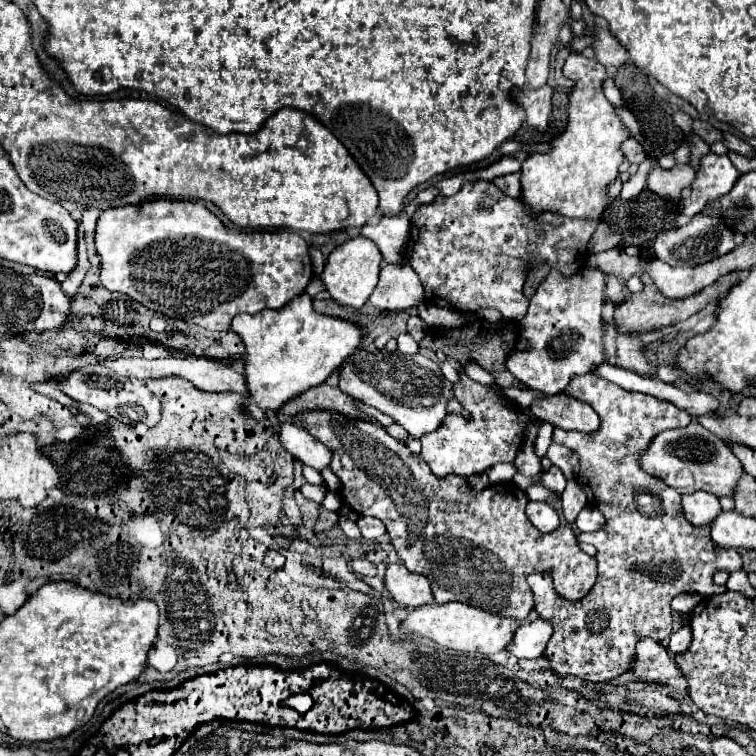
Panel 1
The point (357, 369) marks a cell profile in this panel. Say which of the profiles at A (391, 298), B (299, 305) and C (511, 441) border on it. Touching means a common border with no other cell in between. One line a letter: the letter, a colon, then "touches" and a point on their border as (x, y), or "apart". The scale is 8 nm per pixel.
A: apart
B: touches (346, 358)
C: touches (433, 429)

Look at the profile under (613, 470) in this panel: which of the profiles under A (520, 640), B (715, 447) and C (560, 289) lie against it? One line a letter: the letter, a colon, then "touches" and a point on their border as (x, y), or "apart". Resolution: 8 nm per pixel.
A: touches (551, 633)
B: touches (647, 447)
C: touches (576, 375)

